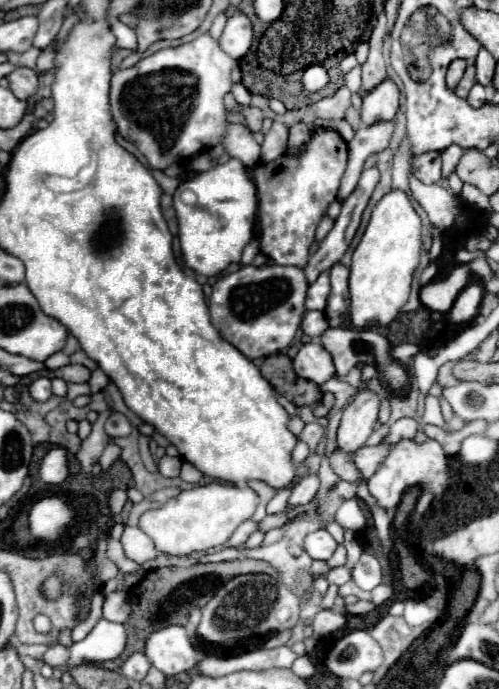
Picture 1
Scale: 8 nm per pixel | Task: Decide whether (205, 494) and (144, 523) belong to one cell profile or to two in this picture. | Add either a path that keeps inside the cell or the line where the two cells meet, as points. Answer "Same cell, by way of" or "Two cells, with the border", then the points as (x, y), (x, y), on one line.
Same cell, by way of (181, 513)

